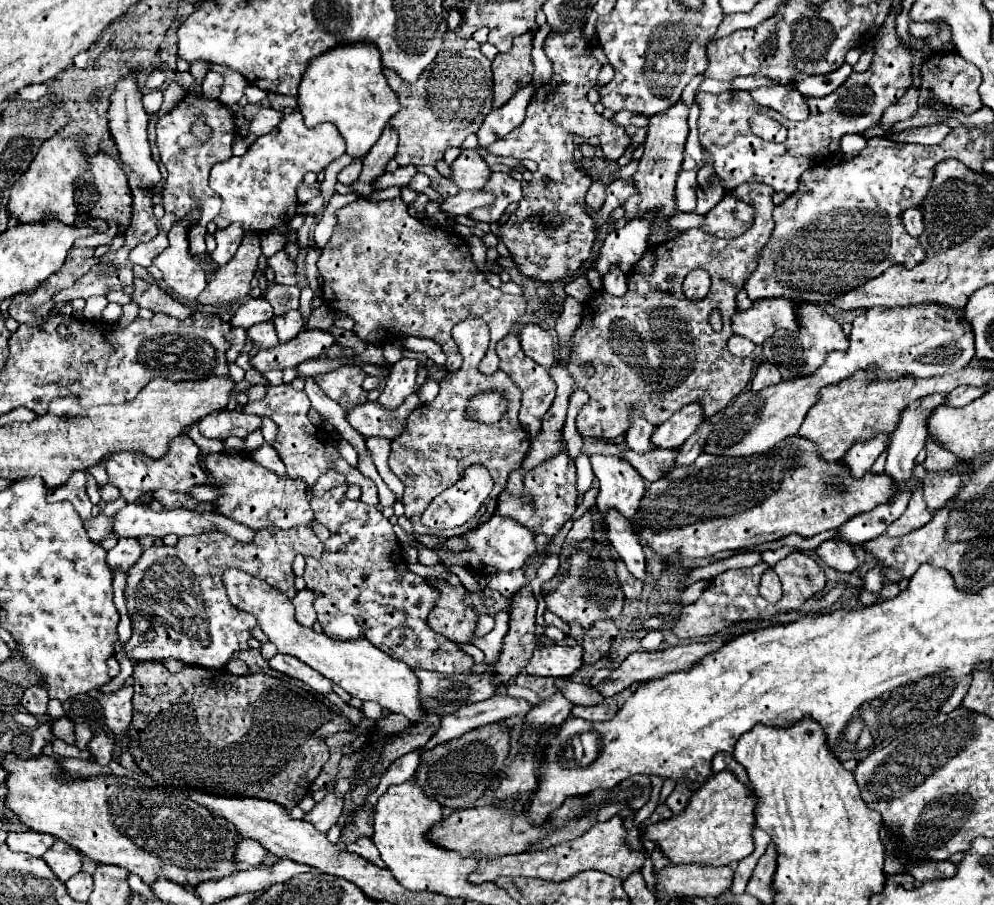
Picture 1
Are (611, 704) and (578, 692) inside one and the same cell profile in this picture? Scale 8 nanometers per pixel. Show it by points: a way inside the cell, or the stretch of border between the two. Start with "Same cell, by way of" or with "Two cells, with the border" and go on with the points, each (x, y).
Two cells, with the border (574, 705), (600, 705), (601, 703), (604, 703), (606, 701), (606, 698)

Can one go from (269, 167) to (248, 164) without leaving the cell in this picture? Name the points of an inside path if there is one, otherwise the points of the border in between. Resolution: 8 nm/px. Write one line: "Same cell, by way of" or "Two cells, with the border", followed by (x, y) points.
Same cell, by way of (272, 166), (269, 153)

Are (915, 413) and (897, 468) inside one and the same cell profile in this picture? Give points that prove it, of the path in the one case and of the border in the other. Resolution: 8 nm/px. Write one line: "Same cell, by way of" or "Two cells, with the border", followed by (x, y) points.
Same cell, by way of (894, 464)

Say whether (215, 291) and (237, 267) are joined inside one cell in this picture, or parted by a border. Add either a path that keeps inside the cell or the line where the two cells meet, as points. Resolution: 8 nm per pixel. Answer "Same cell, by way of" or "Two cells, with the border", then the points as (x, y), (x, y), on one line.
Same cell, by way of (229, 279)

